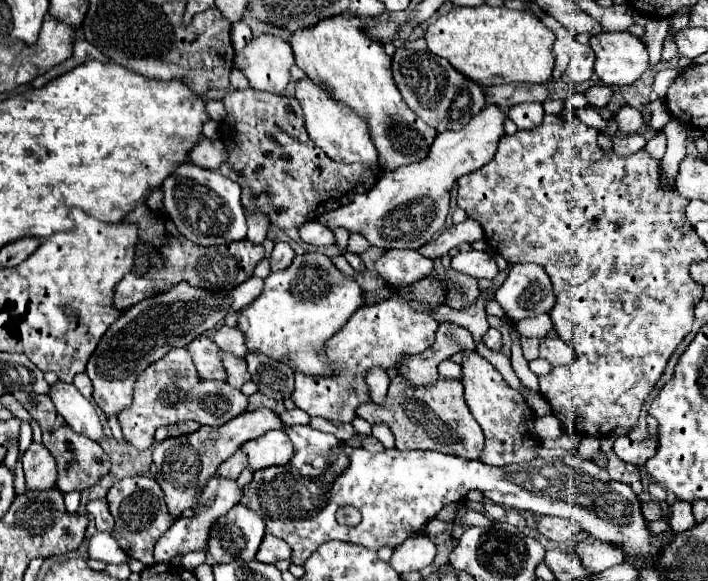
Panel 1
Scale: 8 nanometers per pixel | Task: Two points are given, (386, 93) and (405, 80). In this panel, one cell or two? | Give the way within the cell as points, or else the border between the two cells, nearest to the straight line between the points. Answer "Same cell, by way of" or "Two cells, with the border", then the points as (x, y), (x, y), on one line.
Two cells, with the border (392, 58), (392, 72), (395, 85), (402, 93), (405, 105), (408, 105), (409, 109), (412, 109), (413, 113), (416, 113), (417, 117), (421, 118)

